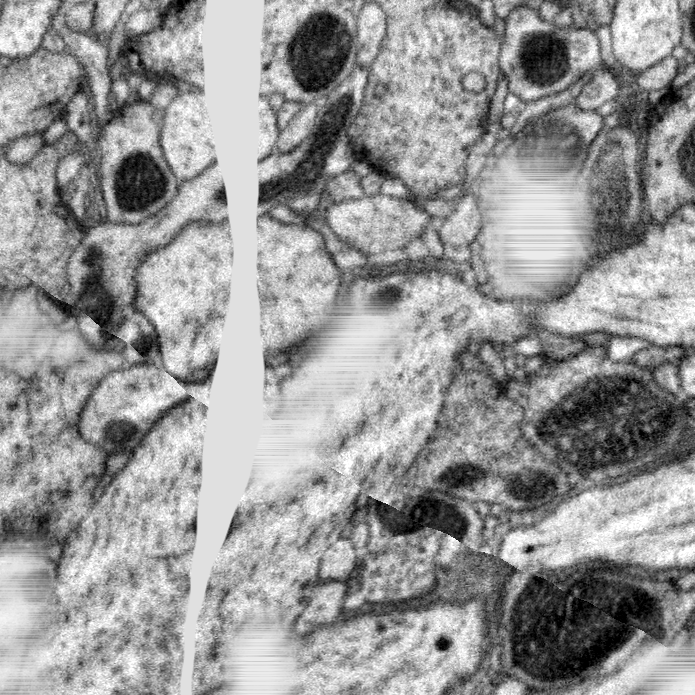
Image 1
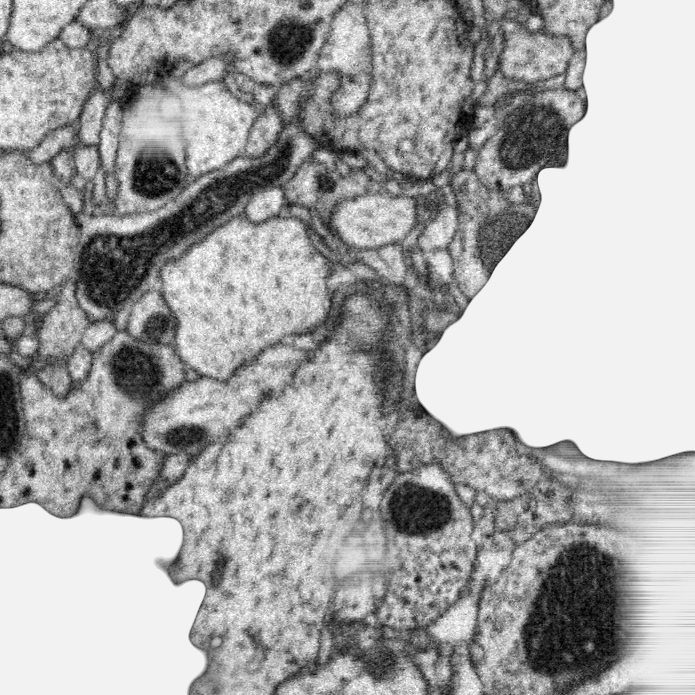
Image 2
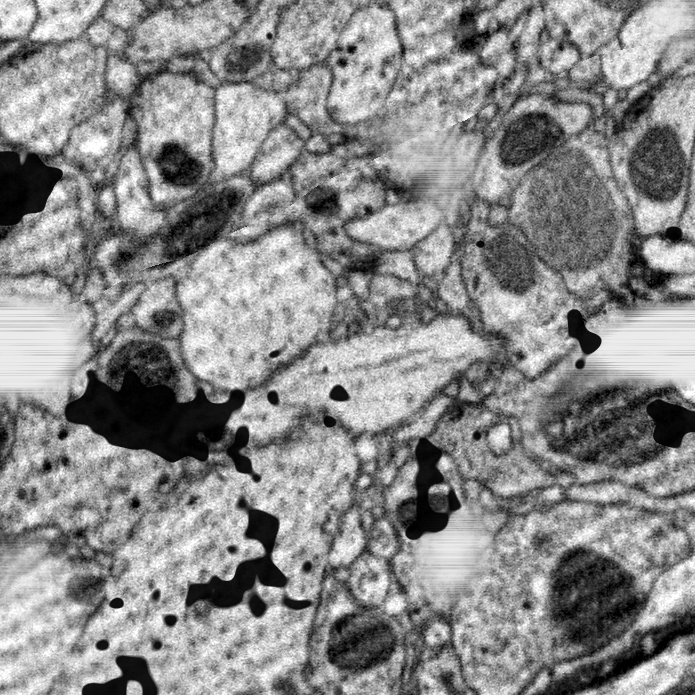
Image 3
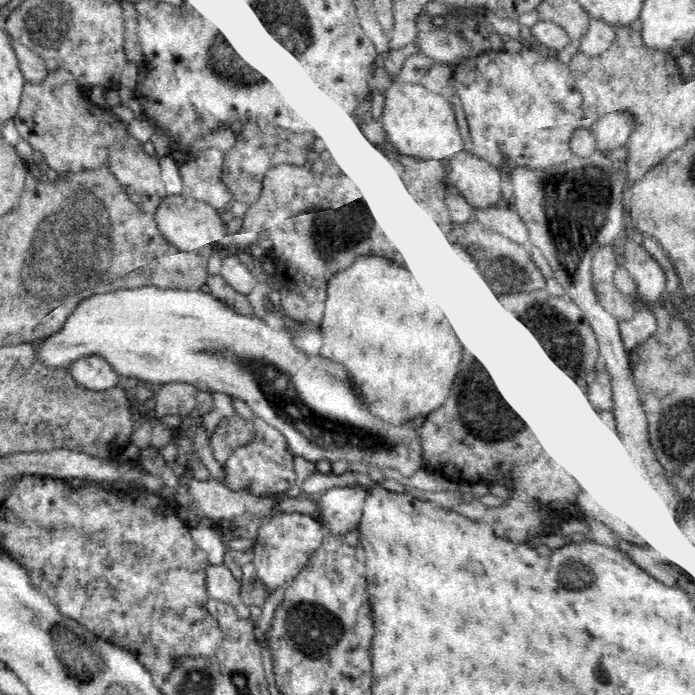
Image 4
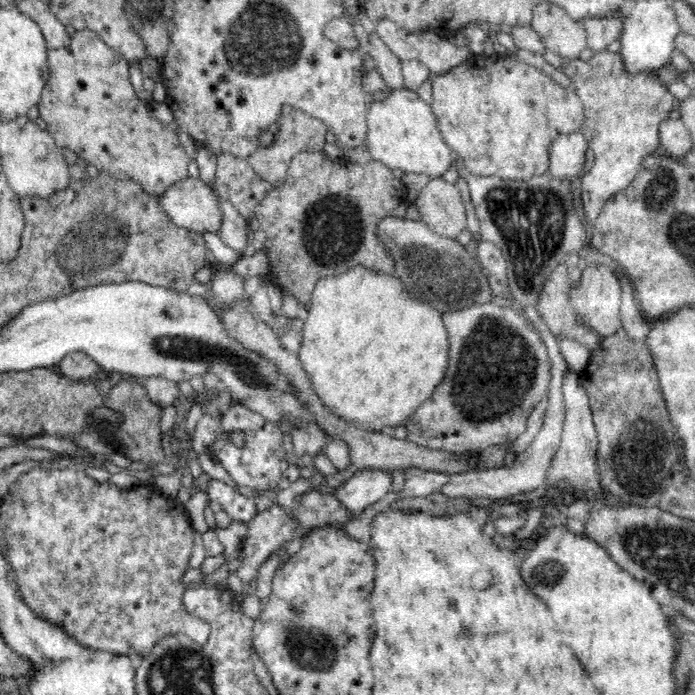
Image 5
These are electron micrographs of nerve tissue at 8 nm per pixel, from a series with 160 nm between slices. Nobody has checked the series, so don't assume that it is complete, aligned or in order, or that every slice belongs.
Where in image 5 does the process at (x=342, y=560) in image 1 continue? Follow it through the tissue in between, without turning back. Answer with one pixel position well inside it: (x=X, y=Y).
(x=359, y=492)

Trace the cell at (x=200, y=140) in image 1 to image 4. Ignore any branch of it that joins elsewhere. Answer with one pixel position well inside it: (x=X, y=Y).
(x=421, y=124)

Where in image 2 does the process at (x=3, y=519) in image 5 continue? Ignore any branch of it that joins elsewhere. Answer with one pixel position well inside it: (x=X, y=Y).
(x=575, y=594)

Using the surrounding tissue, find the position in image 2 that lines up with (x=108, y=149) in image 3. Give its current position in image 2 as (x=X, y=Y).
(x=97, y=153)

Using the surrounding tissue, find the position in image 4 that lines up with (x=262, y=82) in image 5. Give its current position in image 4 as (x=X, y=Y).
(x=234, y=99)

